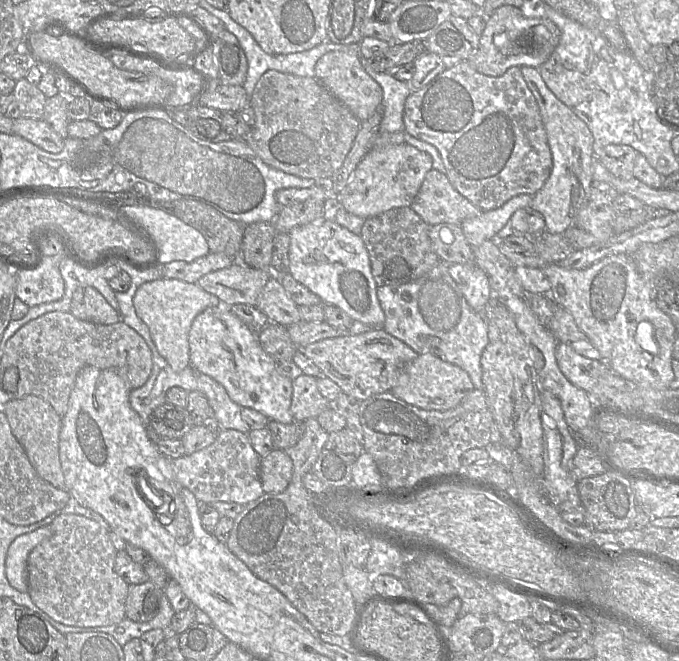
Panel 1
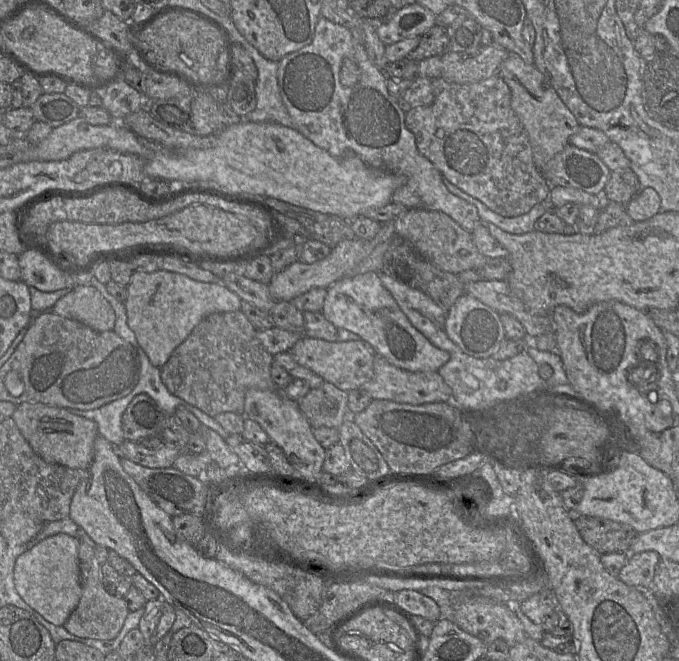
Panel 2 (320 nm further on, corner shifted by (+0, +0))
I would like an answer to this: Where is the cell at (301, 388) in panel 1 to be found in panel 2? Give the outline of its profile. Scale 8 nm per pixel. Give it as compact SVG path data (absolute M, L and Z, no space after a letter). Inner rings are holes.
M324 381L296 402L311 427L339 428L348 410L347 391Z

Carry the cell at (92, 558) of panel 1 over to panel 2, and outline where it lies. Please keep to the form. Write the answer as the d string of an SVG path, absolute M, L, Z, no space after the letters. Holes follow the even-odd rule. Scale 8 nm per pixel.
M79 541L79 568L81 575L81 597L77 607L71 613L63 627L71 634L82 638L112 640L120 632L130 612L127 602L122 597L109 594L101 577L101 564L96 558L95 549Z

